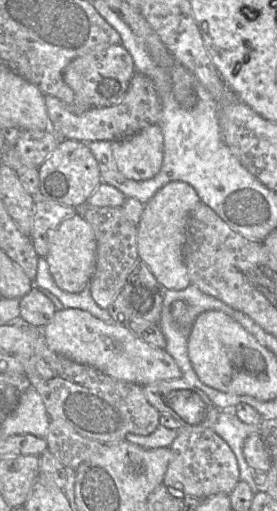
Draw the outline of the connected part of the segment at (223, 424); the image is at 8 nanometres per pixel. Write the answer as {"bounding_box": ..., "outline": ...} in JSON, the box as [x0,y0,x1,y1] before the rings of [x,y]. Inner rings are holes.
{"bounding_box":[212,409,261,494],"outline":[[[232,409],[221,410],[212,429],[227,442],[234,452],[240,470],[240,480],[245,481],[254,494],[258,492],[261,488],[254,482],[254,469],[245,459],[243,446],[249,435],[260,432],[260,424],[247,424],[241,421]]]}

